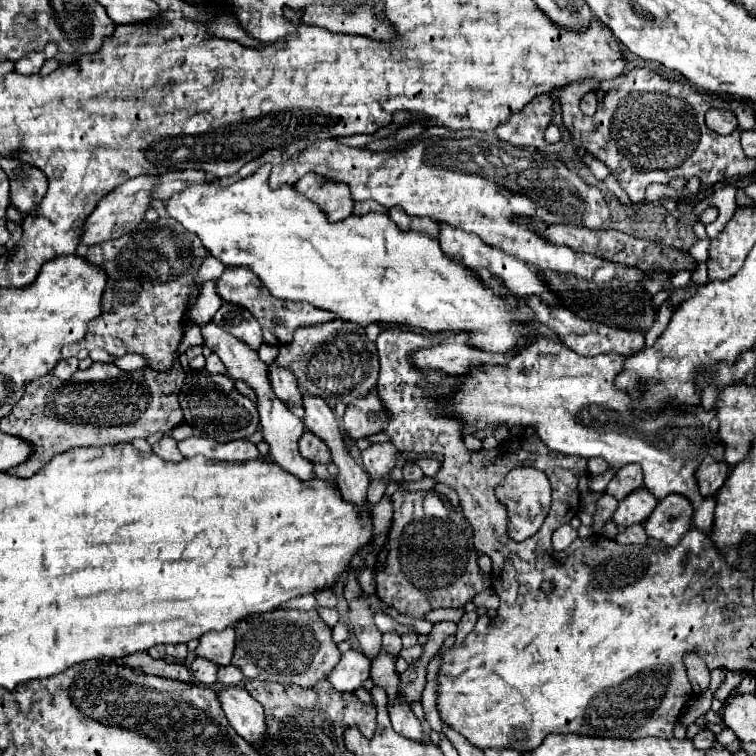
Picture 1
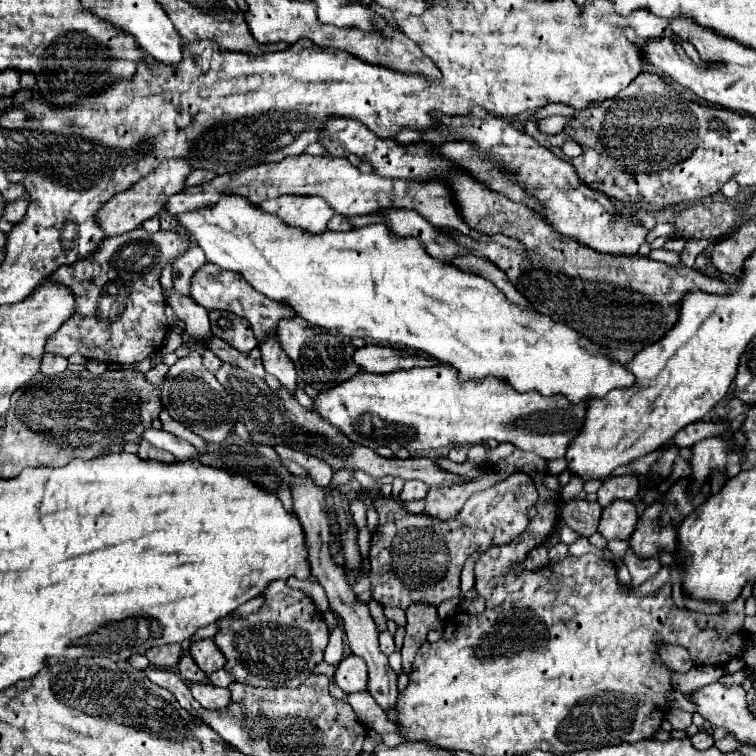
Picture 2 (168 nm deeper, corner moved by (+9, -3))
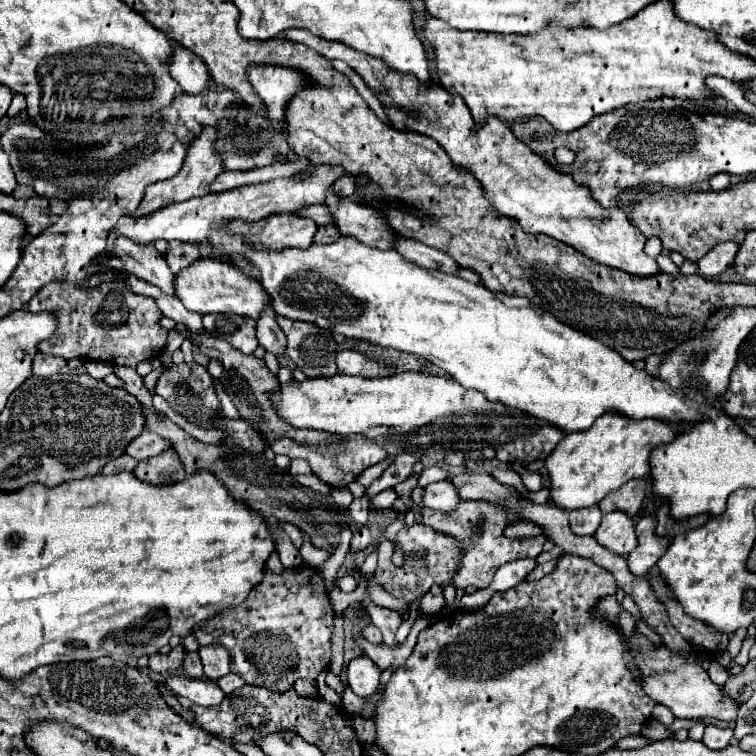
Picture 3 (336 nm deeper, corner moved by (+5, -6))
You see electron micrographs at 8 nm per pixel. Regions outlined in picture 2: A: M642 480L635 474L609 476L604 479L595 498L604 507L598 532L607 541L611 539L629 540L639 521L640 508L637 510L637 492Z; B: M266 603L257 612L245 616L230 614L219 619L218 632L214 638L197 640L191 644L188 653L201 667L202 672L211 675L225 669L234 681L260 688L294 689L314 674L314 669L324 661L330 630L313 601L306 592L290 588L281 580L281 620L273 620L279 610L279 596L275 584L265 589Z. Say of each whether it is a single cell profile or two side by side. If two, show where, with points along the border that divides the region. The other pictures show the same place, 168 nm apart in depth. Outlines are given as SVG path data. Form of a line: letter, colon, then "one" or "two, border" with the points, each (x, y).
A: two, border (634, 501), (631, 499), (615, 499), (604, 507)
B: two, border (212, 638), (225, 657), (224, 668)

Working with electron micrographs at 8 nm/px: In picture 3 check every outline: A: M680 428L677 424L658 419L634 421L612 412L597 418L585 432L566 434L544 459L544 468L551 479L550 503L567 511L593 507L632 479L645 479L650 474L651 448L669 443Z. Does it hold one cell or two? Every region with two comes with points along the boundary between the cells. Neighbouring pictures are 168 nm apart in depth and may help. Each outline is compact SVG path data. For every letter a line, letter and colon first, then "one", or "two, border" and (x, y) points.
A: one

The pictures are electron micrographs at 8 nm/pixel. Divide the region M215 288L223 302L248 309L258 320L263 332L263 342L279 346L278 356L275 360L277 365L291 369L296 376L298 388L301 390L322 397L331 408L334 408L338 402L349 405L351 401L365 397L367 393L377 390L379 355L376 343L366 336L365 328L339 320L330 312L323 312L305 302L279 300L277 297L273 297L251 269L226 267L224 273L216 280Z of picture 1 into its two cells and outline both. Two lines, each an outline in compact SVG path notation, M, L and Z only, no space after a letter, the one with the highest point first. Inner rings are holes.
M226 267L224 273L216 280L215 288L223 302L240 305L252 313L261 325L263 342L268 345L289 345L292 342L294 332L299 327L319 325L333 321L335 318L330 312L323 312L323 310L314 308L305 302L279 300L277 297L273 297L251 269Z
M339 318L296 329L292 342L279 346L275 361L277 365L291 369L298 388L322 397L331 408L338 402L349 405L351 401L377 390L379 355L376 343L366 336L365 328Z

